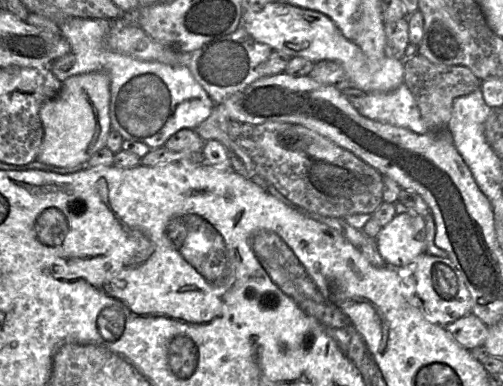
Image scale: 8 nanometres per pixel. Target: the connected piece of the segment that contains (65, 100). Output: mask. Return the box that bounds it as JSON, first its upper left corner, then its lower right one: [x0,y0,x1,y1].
[36,72,111,167]

